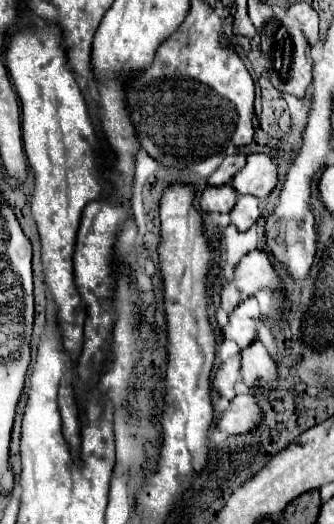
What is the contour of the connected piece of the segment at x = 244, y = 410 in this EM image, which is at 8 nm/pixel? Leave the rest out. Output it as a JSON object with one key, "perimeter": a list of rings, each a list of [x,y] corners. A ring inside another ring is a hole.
{"perimeter":[[[243,392],[231,400],[231,406],[219,418],[217,428],[225,430],[227,434],[247,434],[259,428],[261,420],[263,412],[257,398],[251,396],[249,392]]]}

